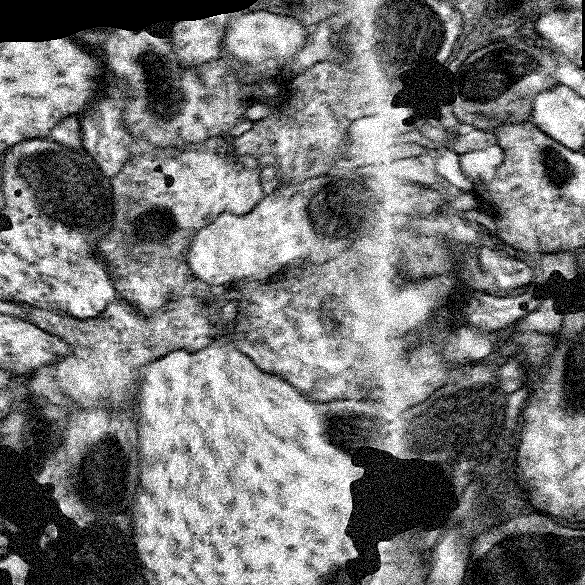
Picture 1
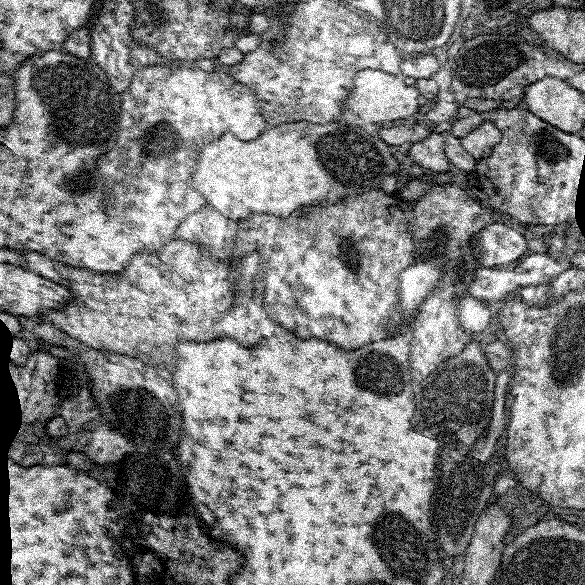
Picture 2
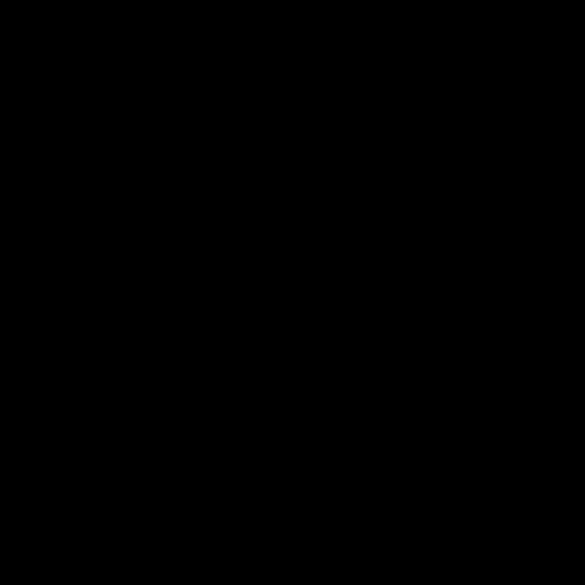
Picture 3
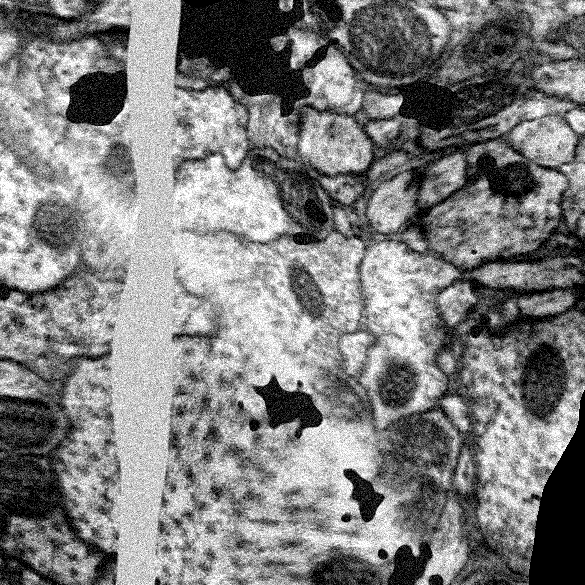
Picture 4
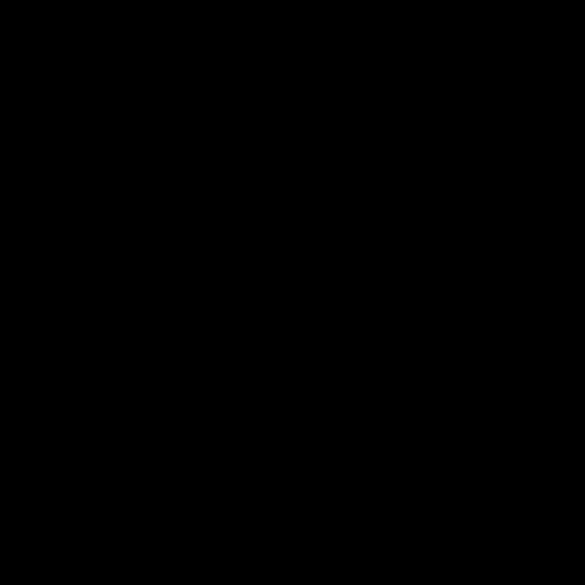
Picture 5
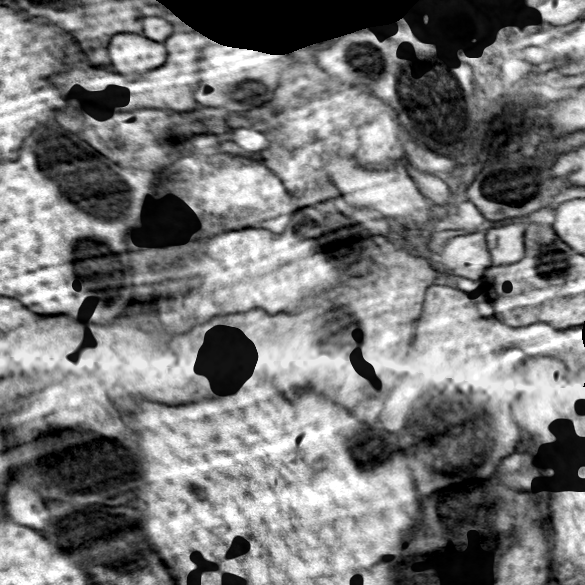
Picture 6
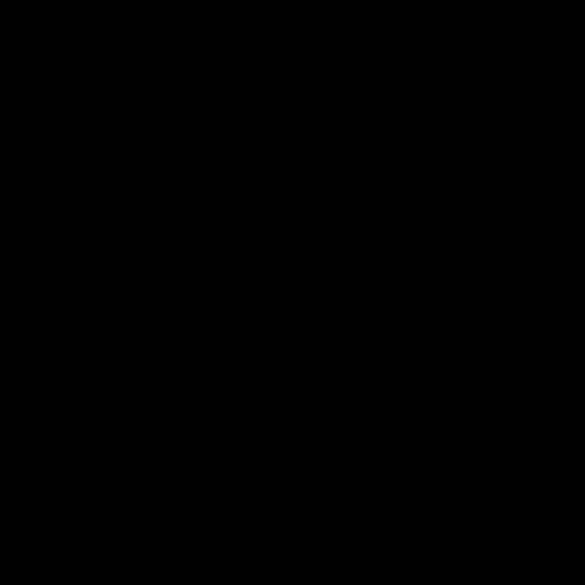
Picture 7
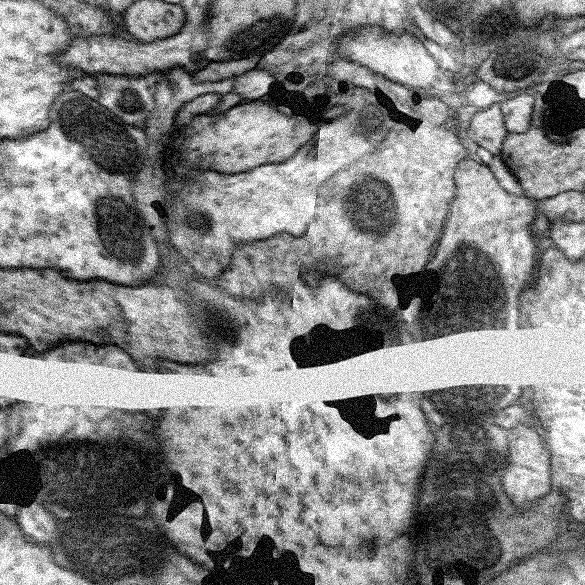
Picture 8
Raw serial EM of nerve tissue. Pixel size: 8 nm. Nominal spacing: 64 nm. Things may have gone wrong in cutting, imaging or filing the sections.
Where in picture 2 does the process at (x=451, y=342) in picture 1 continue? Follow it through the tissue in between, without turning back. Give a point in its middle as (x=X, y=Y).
(x=472, y=312)

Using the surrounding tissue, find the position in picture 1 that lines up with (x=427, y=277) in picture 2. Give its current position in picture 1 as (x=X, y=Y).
(x=414, y=304)

